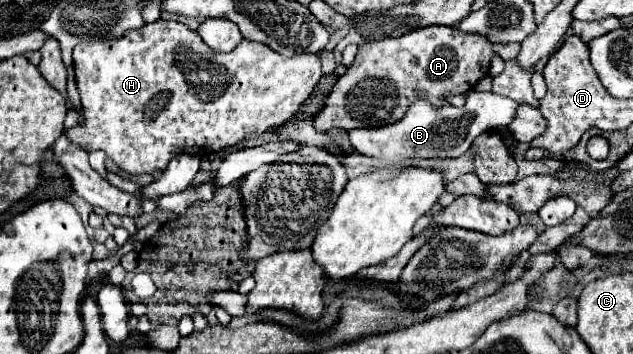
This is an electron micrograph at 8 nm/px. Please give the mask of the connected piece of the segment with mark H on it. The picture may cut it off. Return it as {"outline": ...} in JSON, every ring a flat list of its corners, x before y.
{"outline":[[155,20,139,32,127,32,111,44,77,44,73,50,75,80,83,104,83,122,65,130,65,138,85,152,103,150,129,174,155,174,177,154,209,156,239,144,245,136,263,134,293,118,321,78,321,58,313,52,283,56,267,44,243,40,229,54,211,50,189,26]]}

